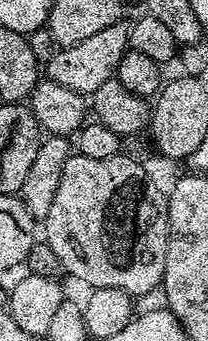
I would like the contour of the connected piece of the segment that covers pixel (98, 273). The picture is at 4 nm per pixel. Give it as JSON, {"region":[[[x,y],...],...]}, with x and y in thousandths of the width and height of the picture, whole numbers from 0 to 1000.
{"region":[[[385,452],[337,455],[332,472],[303,487],[303,510],[284,522],[284,557],[264,557],[264,592],[245,592],[245,616],[216,630],[212,713],[264,733],[264,757],[284,757],[298,789],[337,798],[370,821],[428,833],[433,848],[567,845],[620,859],[644,874],[697,874],[736,845],[760,842],[793,815],[793,771],[803,768],[803,721],[813,718],[813,592],[798,566],[755,554],[755,540],[697,507],[697,493],[659,469],[635,469],[606,452],[567,452],[534,463],[418,463]]]}

